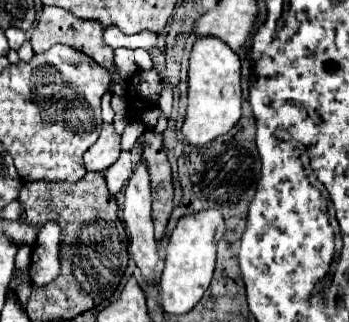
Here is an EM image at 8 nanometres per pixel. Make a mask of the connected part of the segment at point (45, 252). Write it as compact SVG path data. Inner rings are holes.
M47 222L41 228L31 256L33 284L49 284L59 276L59 236L61 230L53 222Z

